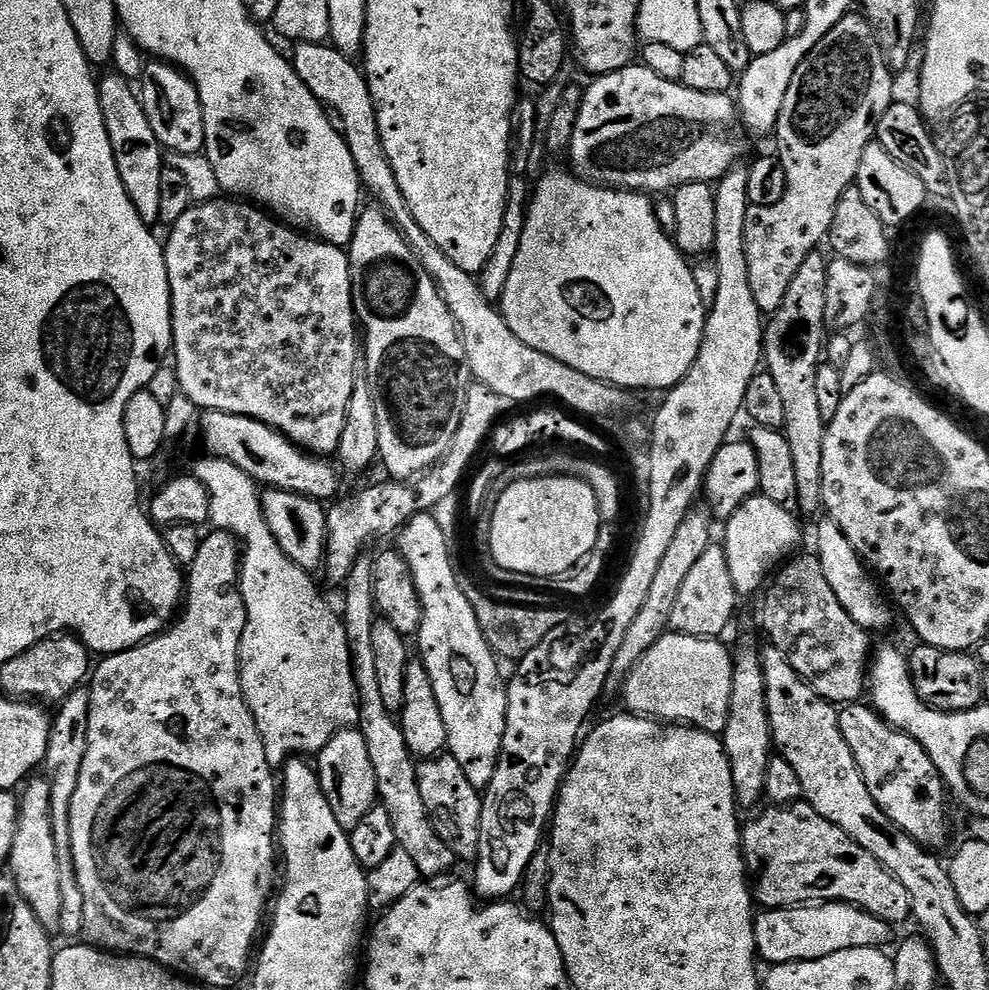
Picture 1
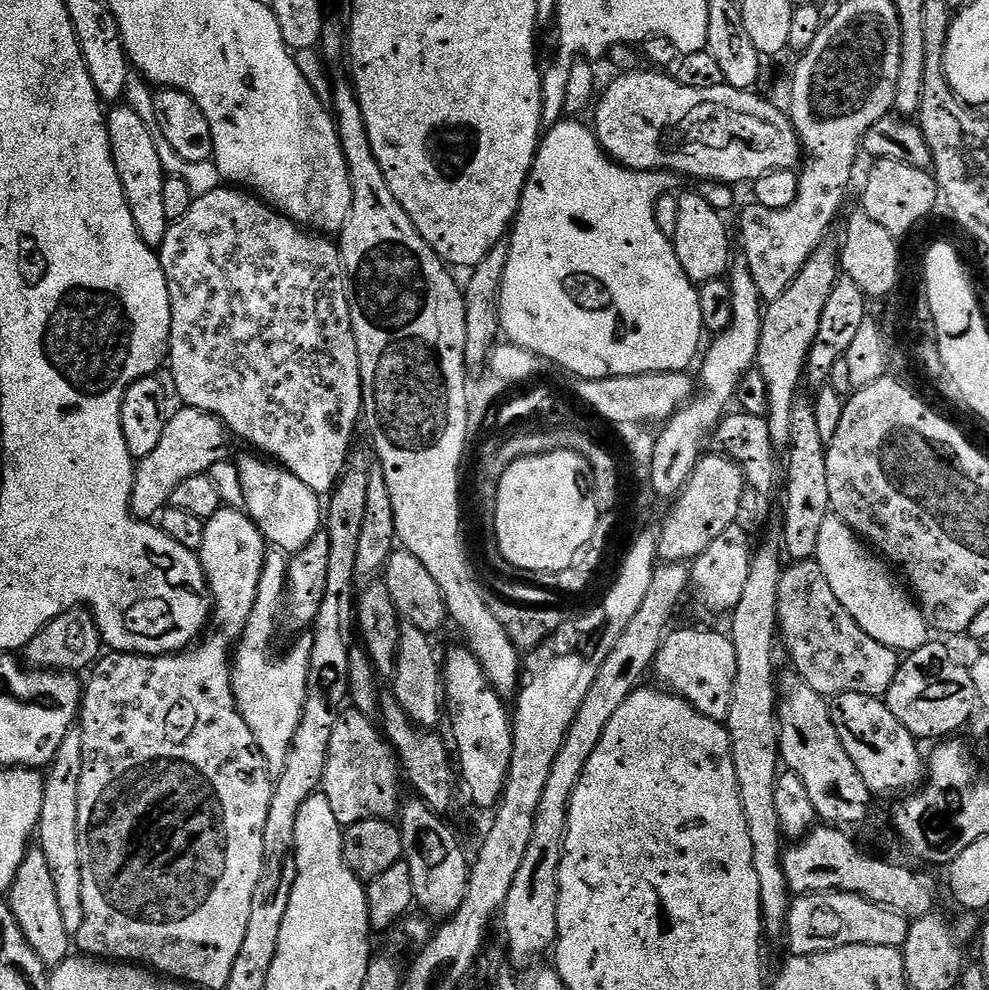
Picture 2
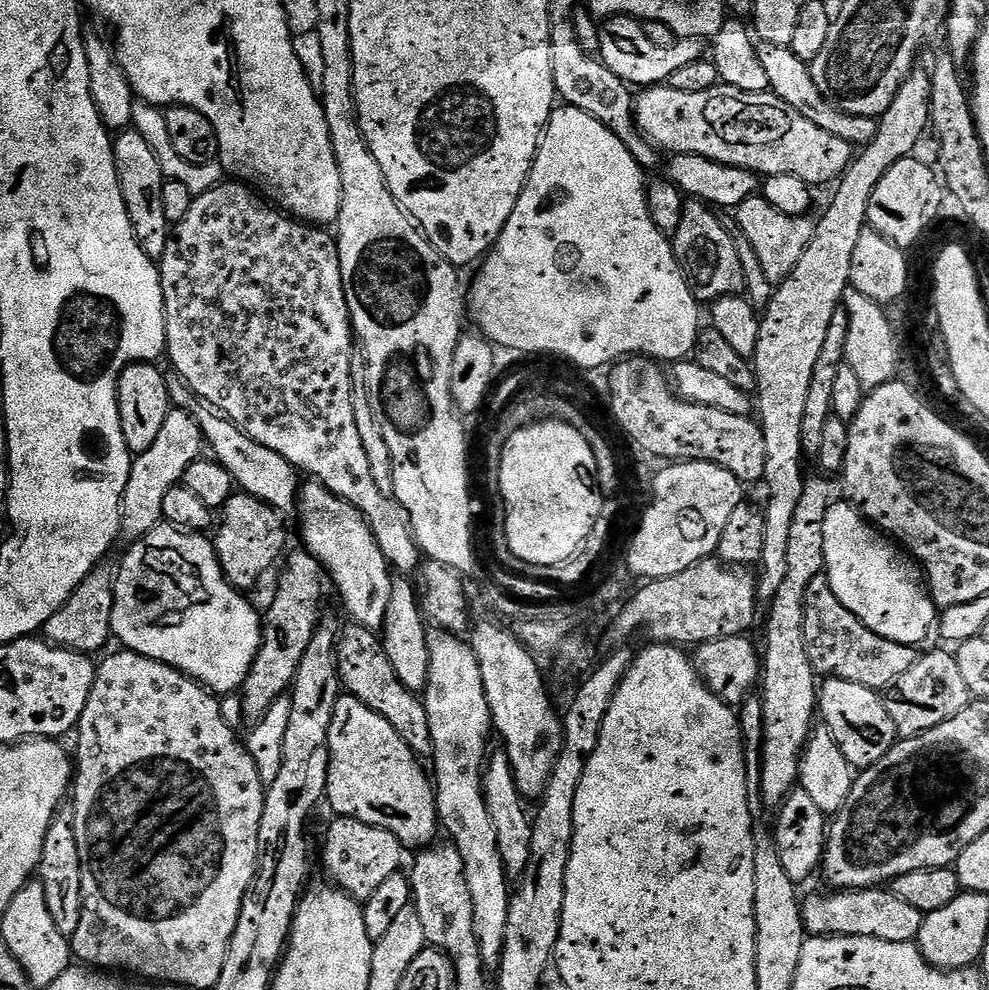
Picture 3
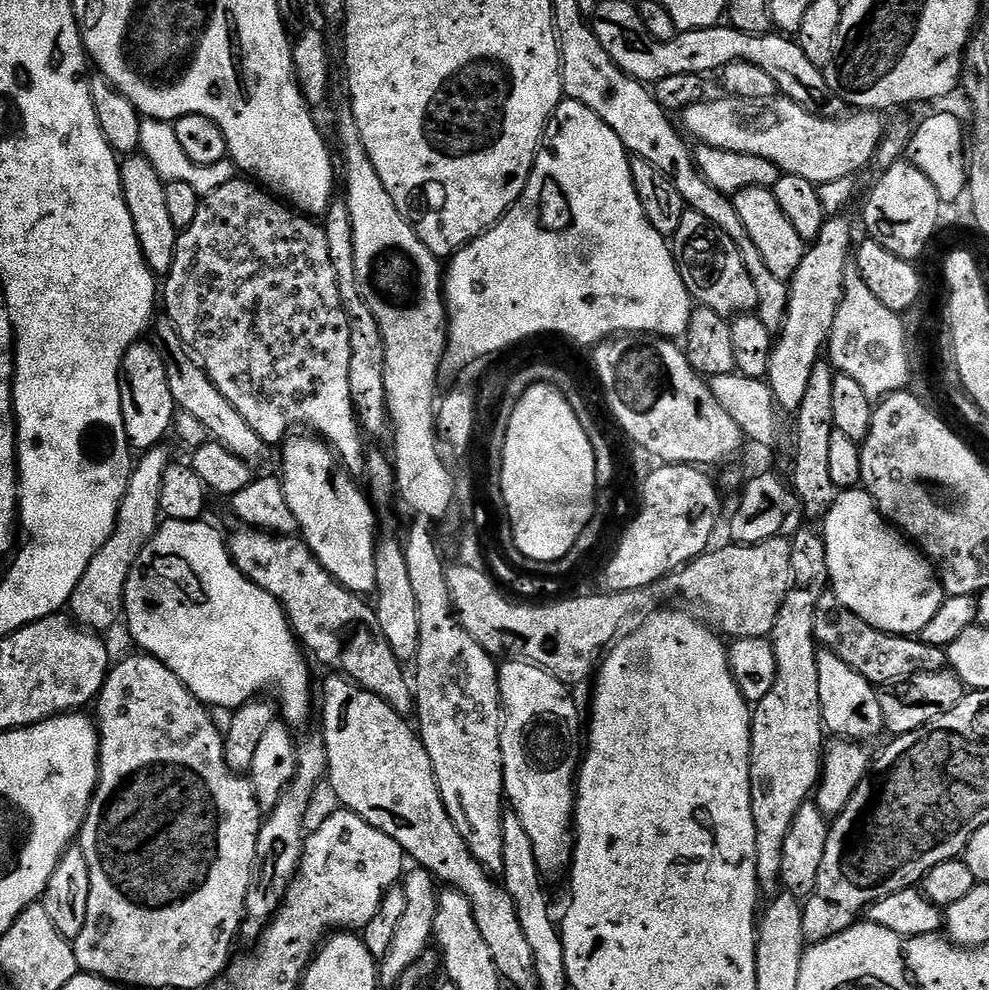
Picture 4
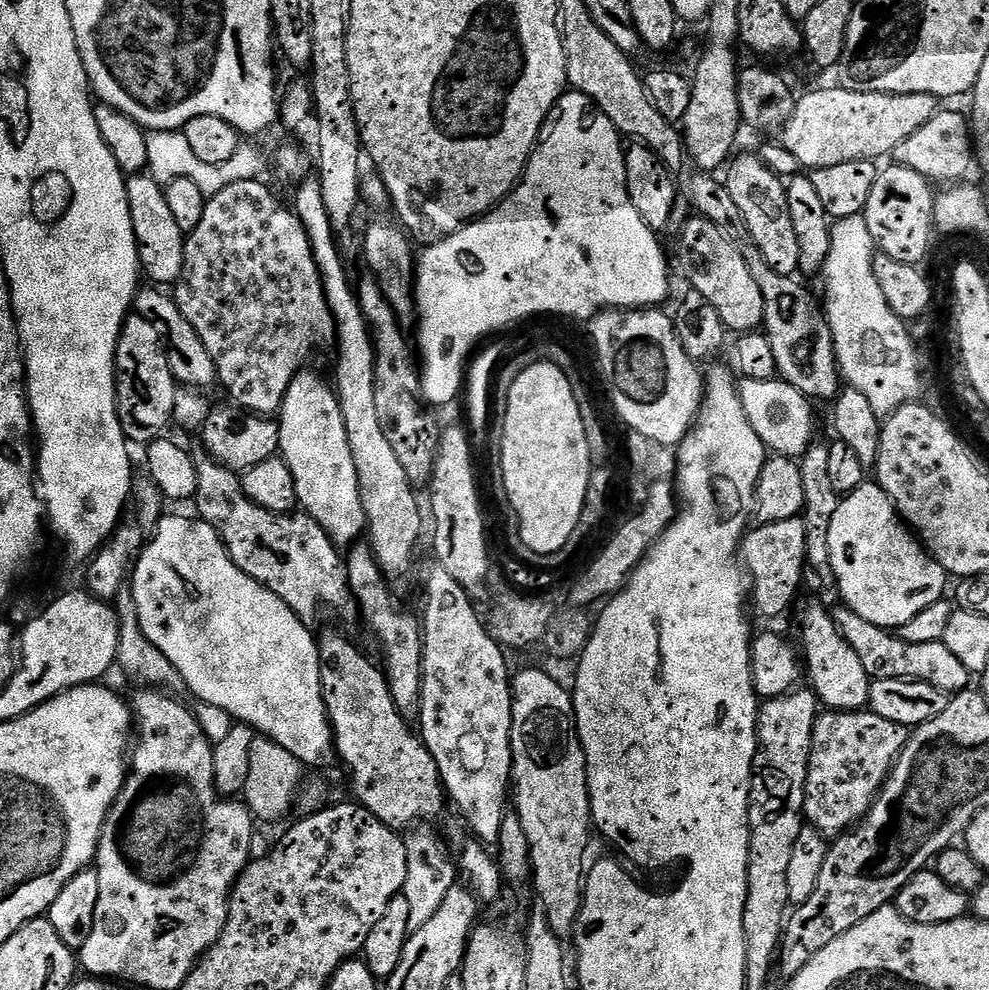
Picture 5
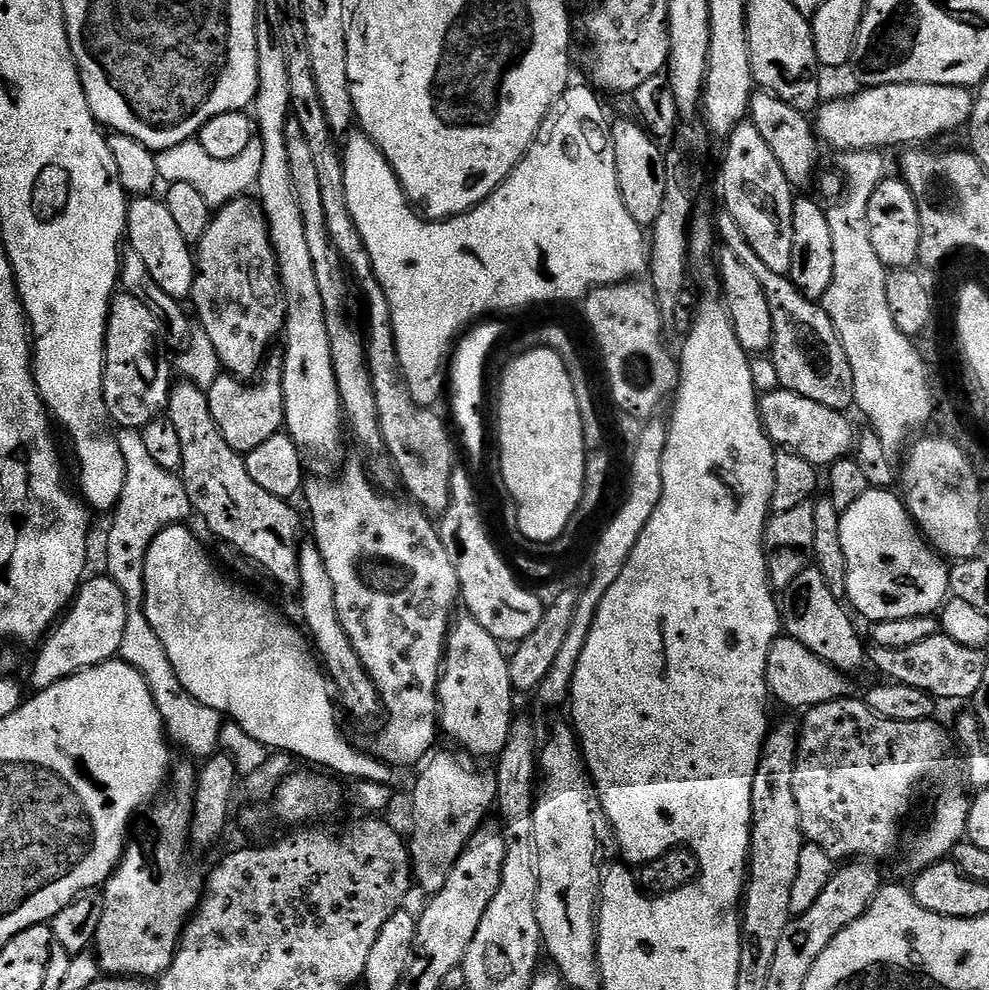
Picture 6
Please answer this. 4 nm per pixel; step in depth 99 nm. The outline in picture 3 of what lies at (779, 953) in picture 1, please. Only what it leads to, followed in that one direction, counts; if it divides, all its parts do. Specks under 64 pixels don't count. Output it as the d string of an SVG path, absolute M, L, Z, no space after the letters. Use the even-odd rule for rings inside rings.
M854 888L851 890L828 890L825 896L812 896L803 901L804 931L809 937L814 936L861 936L862 938L878 938L882 942L913 943L922 930L925 913L919 912L892 891L879 888Z

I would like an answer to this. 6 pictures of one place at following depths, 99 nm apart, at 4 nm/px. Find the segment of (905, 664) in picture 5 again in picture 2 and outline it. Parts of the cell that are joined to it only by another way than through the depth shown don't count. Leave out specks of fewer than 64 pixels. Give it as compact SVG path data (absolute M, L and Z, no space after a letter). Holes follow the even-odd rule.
M814 558L811 560L797 560L785 567L778 582L778 632L782 637L782 644L788 647L788 656L796 667L795 675L804 681L810 690L825 698L841 696L842 694L866 694L884 698L888 687L894 682L898 674L901 657L893 648L882 646L882 642L874 642L866 630L854 622L854 618L834 598L834 590L830 590L830 582L826 582L826 574L822 574L822 566Z

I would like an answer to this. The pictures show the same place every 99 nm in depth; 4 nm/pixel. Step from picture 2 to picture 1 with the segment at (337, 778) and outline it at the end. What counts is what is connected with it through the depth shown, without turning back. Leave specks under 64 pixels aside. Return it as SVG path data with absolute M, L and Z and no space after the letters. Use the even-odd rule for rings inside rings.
M344 728L335 732L322 746L322 750L315 757L314 767L320 778L320 789L326 794L326 802L330 802L330 810L334 810L334 818L338 818L338 826L351 834L354 826L366 818L372 808L377 807L376 779L374 765L370 762L370 753L366 751L366 738L356 728Z

